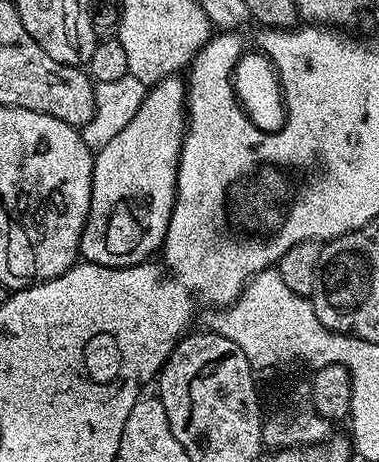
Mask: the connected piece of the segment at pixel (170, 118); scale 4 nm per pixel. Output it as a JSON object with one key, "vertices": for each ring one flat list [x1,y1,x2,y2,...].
{"vertices":[[168,75,165,79,160,79,151,88,150,86,144,92,144,98,139,100,136,105,134,117,126,121,126,129,116,131,106,145,95,152,92,160,92,196,90,197,90,209,88,210,88,220,82,229,80,238,79,258,86,263,97,263,103,267,133,267,139,263,151,260,152,255,161,250,164,246,164,238,168,232,168,226,172,220,172,210,176,204,176,164,180,162,180,150,184,144,184,133,186,130,186,83,183,78,176,75]]}

